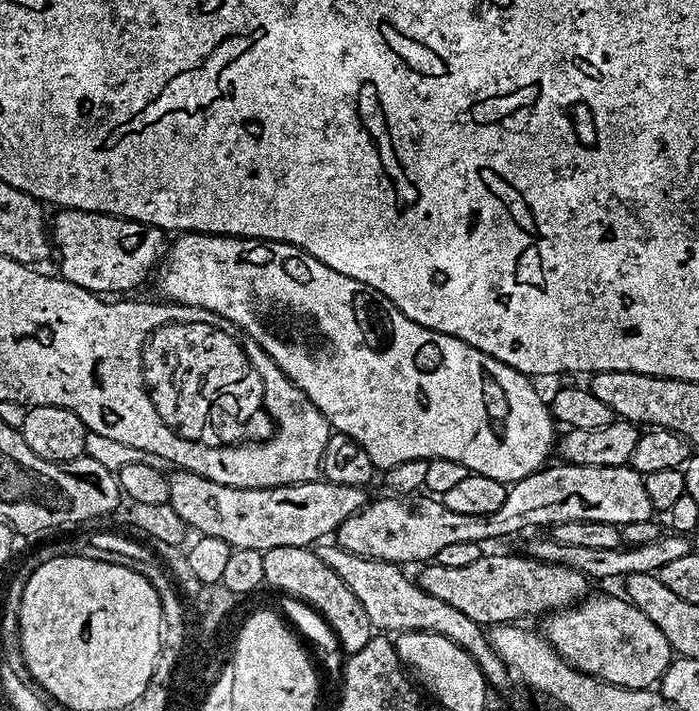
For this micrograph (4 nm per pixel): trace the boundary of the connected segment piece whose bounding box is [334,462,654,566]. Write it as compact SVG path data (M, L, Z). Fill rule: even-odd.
M563 462L549 463L531 472L526 478L515 480L506 494L506 502L494 510L494 514L454 514L454 510L446 507L443 499L431 494L413 494L398 496L384 494L381 500L373 499L342 522L334 533L335 543L342 550L350 554L358 554L362 558L385 560L391 564L409 566L408 564L423 565L425 562L435 561L438 550L445 546L454 546L454 542L474 542L480 544L484 540L500 540L503 536L512 536L515 532L524 532L527 528L540 528L536 530L551 529L553 524L562 522L606 522L623 526L630 522L646 522L653 519L654 509L650 498L646 495L644 478L634 471L628 464L622 466L578 466Z

